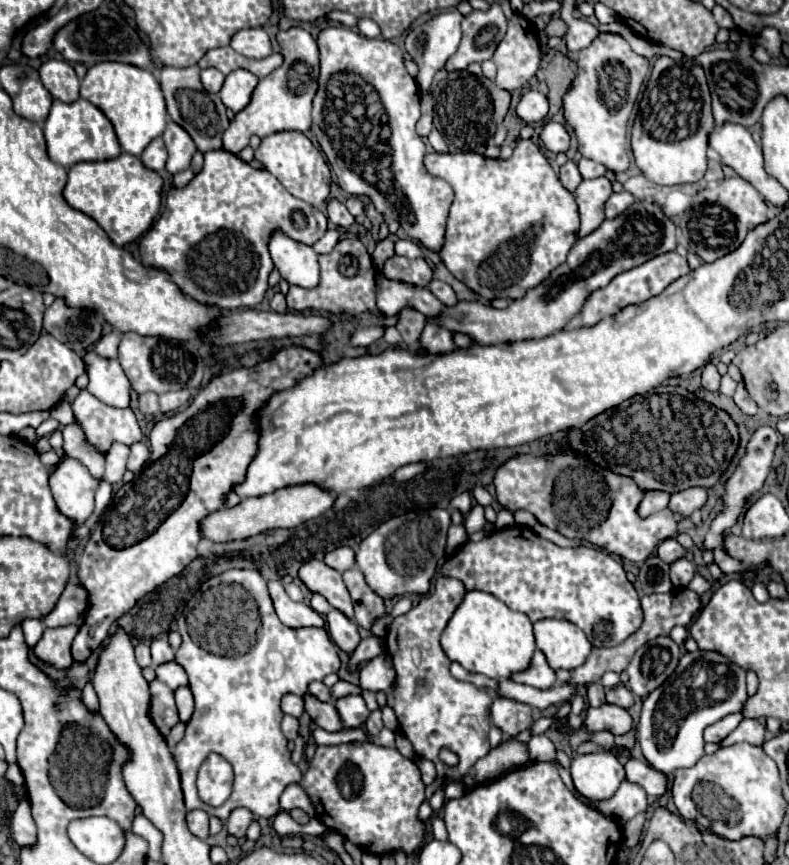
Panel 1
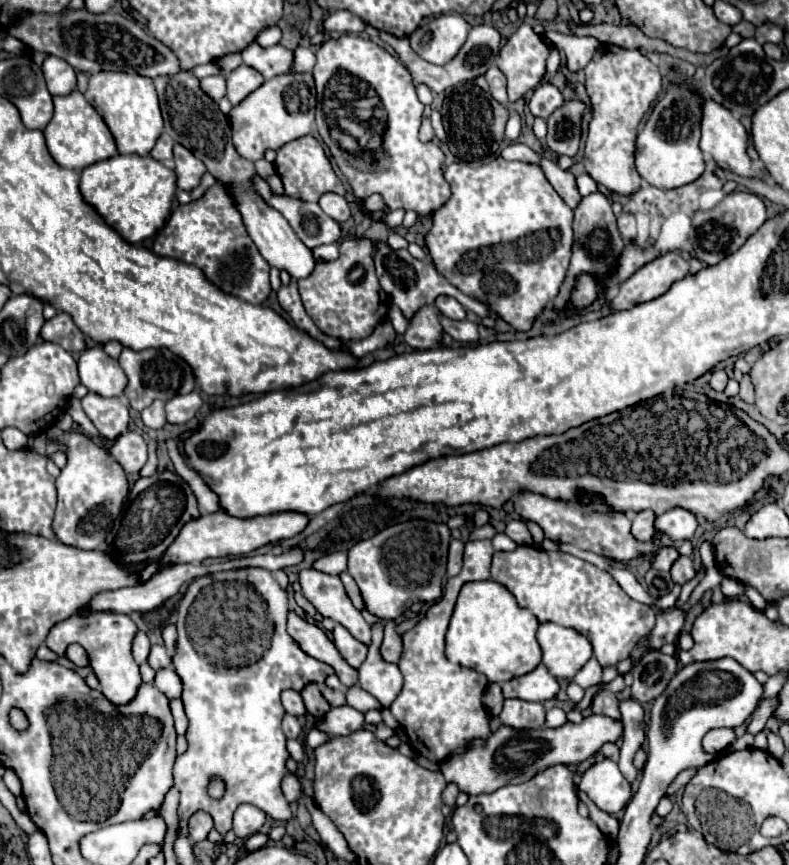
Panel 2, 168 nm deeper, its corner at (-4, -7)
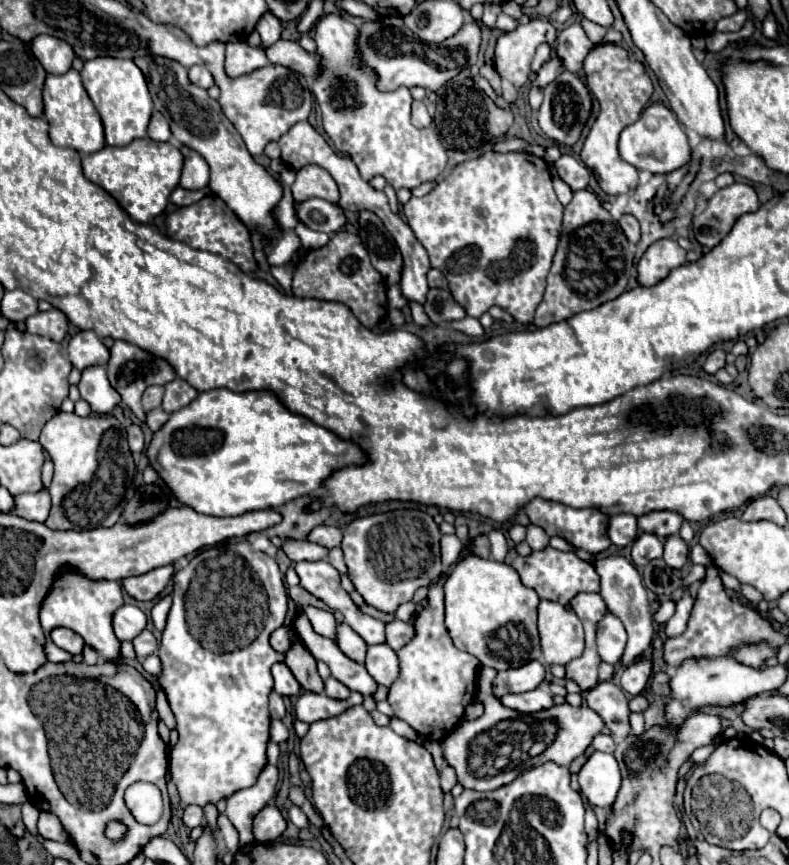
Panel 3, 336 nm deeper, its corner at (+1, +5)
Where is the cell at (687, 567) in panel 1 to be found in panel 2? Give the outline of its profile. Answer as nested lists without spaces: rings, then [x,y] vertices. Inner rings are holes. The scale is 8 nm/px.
[[[680,556],[680,558],[672,564],[670,574],[672,574],[672,580],[674,580],[676,584],[680,584],[680,586],[686,584],[688,580],[692,580],[694,574],[696,574],[694,564],[692,564],[692,558],[690,558],[690,556]]]

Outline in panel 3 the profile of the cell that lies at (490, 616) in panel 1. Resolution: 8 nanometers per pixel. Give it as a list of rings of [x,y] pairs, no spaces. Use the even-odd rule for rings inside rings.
[[[463,556],[445,582],[445,626],[455,646],[495,670],[543,660],[537,632],[537,604],[537,592],[523,586],[517,570],[493,558]]]

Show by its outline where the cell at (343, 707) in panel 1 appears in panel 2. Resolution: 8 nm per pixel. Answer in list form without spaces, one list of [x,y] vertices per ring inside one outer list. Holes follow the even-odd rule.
[[[348,704],[332,708],[326,714],[326,720],[318,724],[320,730],[332,734],[332,736],[348,736],[364,726],[364,714]]]

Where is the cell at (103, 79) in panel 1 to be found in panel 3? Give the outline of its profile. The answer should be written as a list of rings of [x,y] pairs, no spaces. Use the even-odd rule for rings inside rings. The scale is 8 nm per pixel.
[[[111,56],[87,60],[81,70],[81,78],[97,112],[101,114],[105,128],[105,142],[109,142],[109,146],[127,146],[129,142],[147,136],[147,124],[151,120],[153,100],[149,96],[145,76],[135,66],[133,60],[111,58]]]

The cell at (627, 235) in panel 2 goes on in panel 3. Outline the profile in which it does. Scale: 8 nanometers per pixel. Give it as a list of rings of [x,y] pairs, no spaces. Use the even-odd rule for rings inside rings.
[[[625,214],[625,216],[619,220],[619,224],[621,224],[621,228],[623,228],[623,232],[625,232],[625,236],[629,238],[629,242],[631,242],[631,244],[637,244],[637,242],[641,240],[639,222],[637,222],[633,216]]]

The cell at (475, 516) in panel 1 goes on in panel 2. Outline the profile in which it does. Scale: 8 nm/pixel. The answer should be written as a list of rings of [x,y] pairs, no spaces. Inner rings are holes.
[[[468,540],[464,548],[464,566],[458,576],[448,578],[444,586],[444,594],[436,600],[426,616],[406,634],[402,634],[402,656],[398,660],[398,668],[404,676],[404,688],[398,698],[392,702],[390,712],[398,720],[400,728],[408,736],[408,744],[412,750],[430,762],[444,762],[450,756],[464,754],[472,748],[474,740],[486,742],[492,734],[490,730],[490,714],[484,708],[482,694],[488,686],[486,676],[450,664],[444,656],[444,634],[448,630],[450,616],[456,606],[456,598],[466,582],[488,580],[490,578],[490,560],[494,548],[490,540]]]

